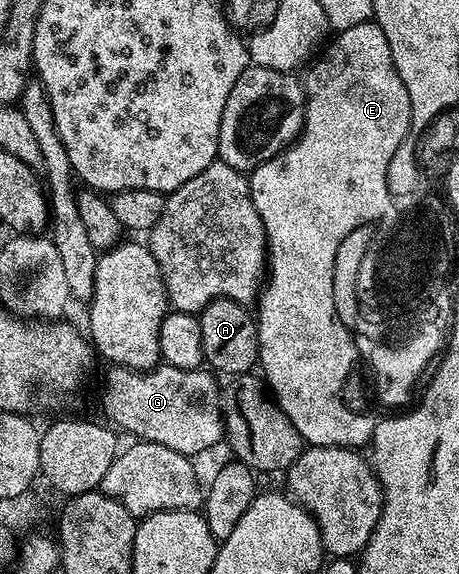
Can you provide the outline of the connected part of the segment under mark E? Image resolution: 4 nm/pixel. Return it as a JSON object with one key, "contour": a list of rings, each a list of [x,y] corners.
{"contour":[[[378,23],[353,25],[334,37],[306,68],[307,79],[302,84],[307,108],[298,139],[249,175],[253,205],[267,234],[269,272],[257,299],[258,366],[263,367],[261,375],[275,404],[293,421],[293,429],[297,429],[304,444],[363,449],[370,444],[377,419],[371,416],[366,402],[355,403],[354,389],[346,387],[347,379],[358,378],[359,373],[355,370],[351,341],[332,315],[330,269],[341,241],[352,227],[362,224],[363,219],[371,219],[375,215],[375,203],[387,199],[383,195],[383,186],[389,182],[387,170],[403,138],[412,134],[413,126],[405,81],[401,81],[401,73],[393,65],[389,41],[385,41],[385,33],[381,33]]]}

